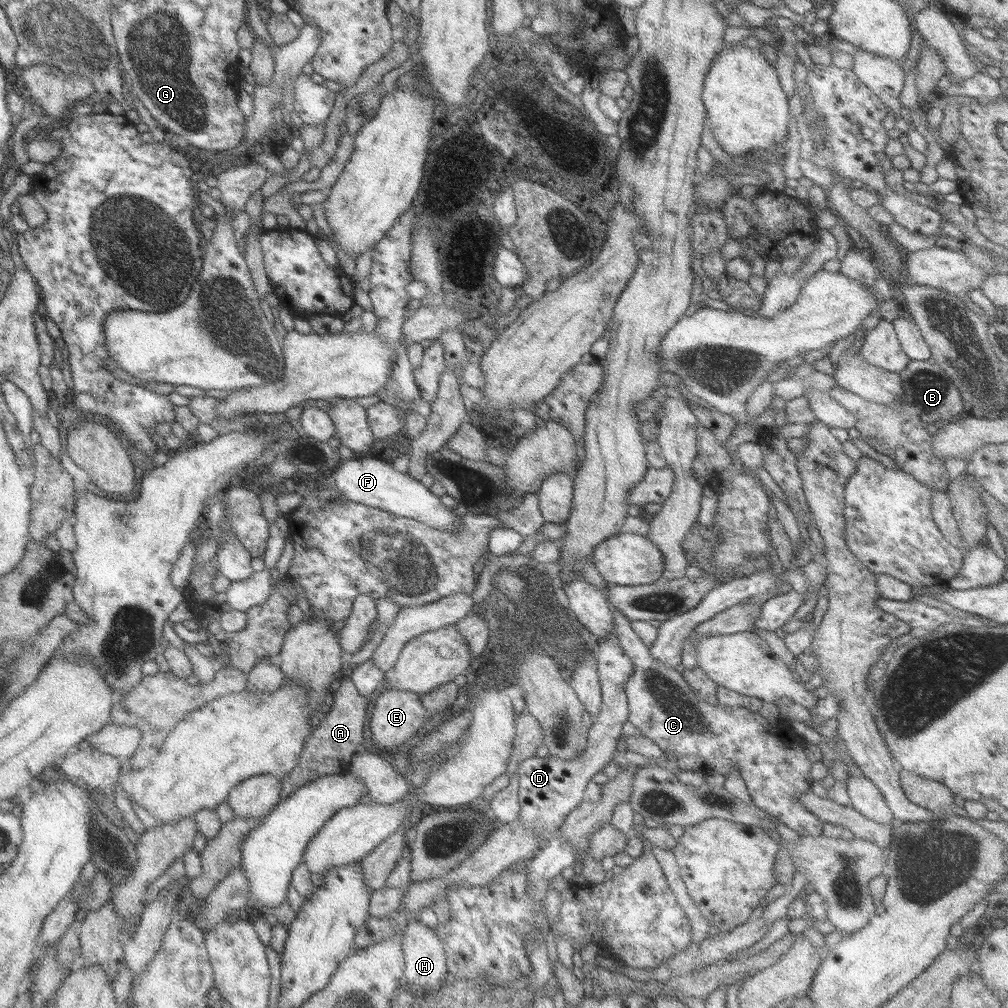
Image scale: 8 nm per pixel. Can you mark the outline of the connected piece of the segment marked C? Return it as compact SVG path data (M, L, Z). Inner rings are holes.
M611 609L611 612L612 633L617 637L624 655L632 660L632 675L622 686L627 699L627 722L635 726L644 737L654 742L654 746L659 748L668 760L676 761L678 757L697 756L703 763L706 763L703 764L701 770L707 774L708 771L718 773L723 778L727 777L728 771L731 771L731 767L734 766L740 778L745 782L751 803L759 807L759 810L763 810L769 816L777 819L797 835L820 836L821 821L803 808L802 804L797 803L797 796L801 796L803 792L810 789L809 771L812 763L803 753L803 744L801 742L799 744L797 742L787 743L785 739L782 739L779 728L771 728L771 723L767 723L755 710L749 710L743 706L707 704L707 702L699 700L683 680L680 669L661 666L650 656L648 646L645 646L632 631L630 620L615 609Z

